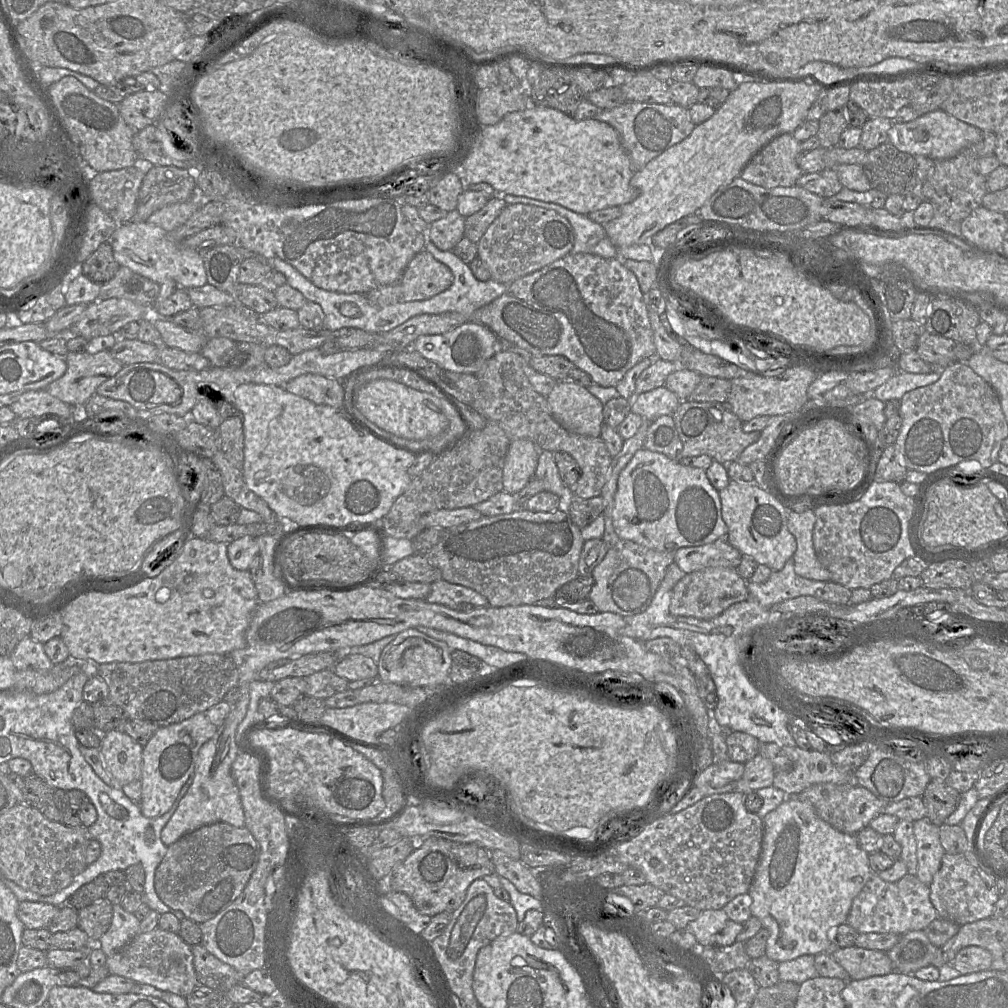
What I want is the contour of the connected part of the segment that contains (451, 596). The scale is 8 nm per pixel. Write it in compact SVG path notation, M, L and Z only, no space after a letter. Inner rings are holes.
M443 578L431 583L431 592L425 601L456 610L459 610L459 605L463 602L471 603L475 607L489 606L485 596L463 585L452 584Z

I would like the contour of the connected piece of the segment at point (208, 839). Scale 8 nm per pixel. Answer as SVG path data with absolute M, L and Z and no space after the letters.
M224 822L203 826L167 847L155 871L155 891L165 905L201 924L238 898L257 867L259 855L259 844L247 828Z

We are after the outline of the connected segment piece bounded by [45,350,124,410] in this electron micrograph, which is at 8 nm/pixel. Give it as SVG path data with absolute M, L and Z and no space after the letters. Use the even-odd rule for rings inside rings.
M109 350L96 354L68 351L65 361L66 372L45 390L78 410L83 409L102 383L115 376L124 366Z

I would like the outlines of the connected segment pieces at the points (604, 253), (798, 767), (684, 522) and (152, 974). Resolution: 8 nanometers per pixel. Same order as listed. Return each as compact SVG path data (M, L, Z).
M506 193L497 194L507 204L522 203L554 210L566 218L574 231L574 245L571 254L587 253L608 259L618 258L617 247L607 237L604 225L594 222L588 215L576 213L556 203Z
M764 743L760 747L762 756L768 758L774 767L773 786L783 790L787 795L796 795L811 785L819 783L833 783L837 785L854 783L854 771L850 767L841 767L834 764L830 753L813 749L804 750L798 746L790 747L776 743Z
M642 448L638 450L618 478L613 525L620 539L631 540L658 551L676 551L682 547L701 546L726 538L727 525L722 518L719 491L710 483L706 470L683 465L664 454Z
M160 928L138 933L125 947L106 959L106 968L111 975L122 976L135 983L148 984L183 997L190 994L198 984L191 946L178 933Z

